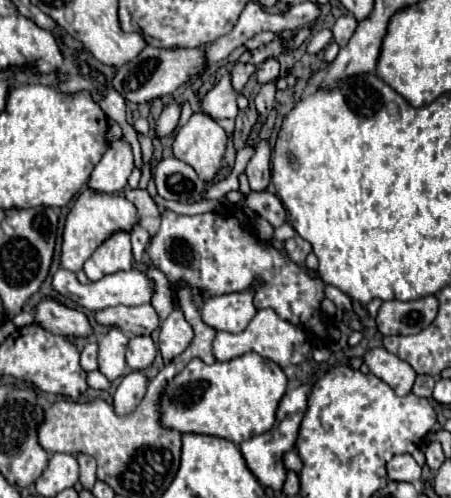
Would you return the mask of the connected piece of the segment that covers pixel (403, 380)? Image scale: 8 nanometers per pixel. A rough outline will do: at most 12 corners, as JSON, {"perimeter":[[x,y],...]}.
{"perimeter":[[385,348],[363,360],[397,396],[411,392],[417,374]]}

